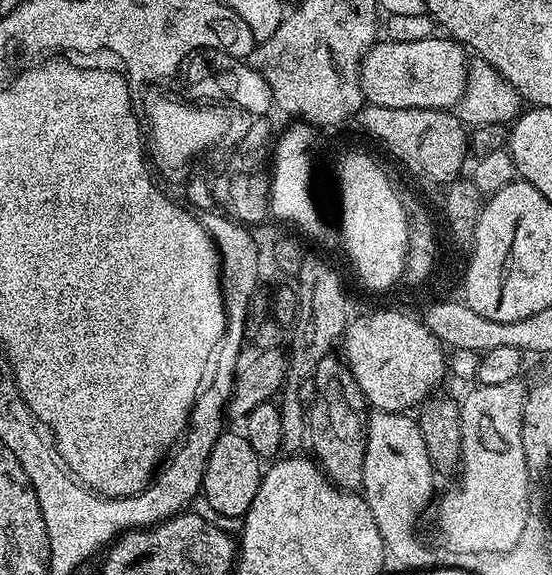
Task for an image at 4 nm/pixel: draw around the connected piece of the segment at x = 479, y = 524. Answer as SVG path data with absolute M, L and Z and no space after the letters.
M521 378L513 379L512 381L504 381L504 385L478 385L475 386L475 391L470 391L466 395L466 400L463 398L460 403L462 413L462 457L460 460L460 472L462 476L458 479L458 484L455 487L450 487L437 500L438 503L438 523L442 526L440 531L441 538L447 538L451 541L454 549L462 551L474 551L475 553L504 553L510 551L516 545L520 538L520 533L523 532L525 525L525 517L527 512L531 510L530 491L526 488L526 478L528 472L526 470L527 460L527 444L522 441L522 414L524 413L524 401L528 390L527 384Z

